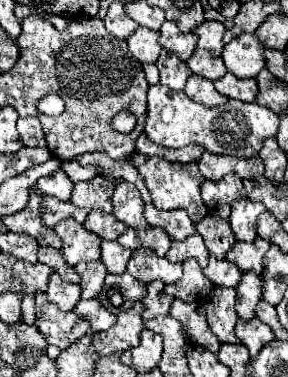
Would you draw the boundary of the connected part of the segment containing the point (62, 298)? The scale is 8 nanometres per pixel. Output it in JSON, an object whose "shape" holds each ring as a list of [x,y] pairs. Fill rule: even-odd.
{"shape":[[[57,273],[51,275],[49,279],[49,289],[47,289],[47,297],[51,303],[55,303],[61,311],[71,311],[75,307],[75,303],[79,301],[79,285],[71,285],[65,283]]]}

